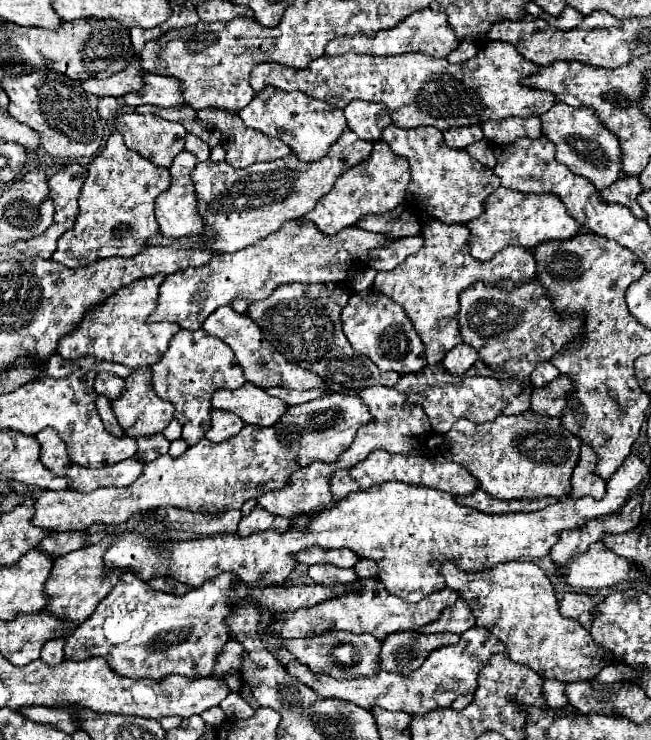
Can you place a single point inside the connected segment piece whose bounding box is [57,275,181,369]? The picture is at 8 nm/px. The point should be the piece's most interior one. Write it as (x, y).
(119, 330)

